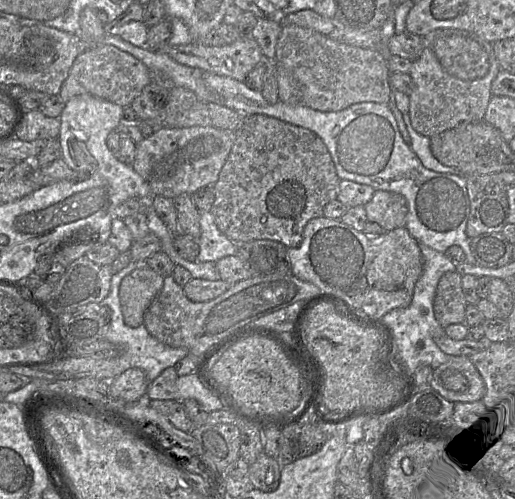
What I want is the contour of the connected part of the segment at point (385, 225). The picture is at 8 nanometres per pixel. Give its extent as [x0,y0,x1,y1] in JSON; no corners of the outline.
[364,190,408,231]

